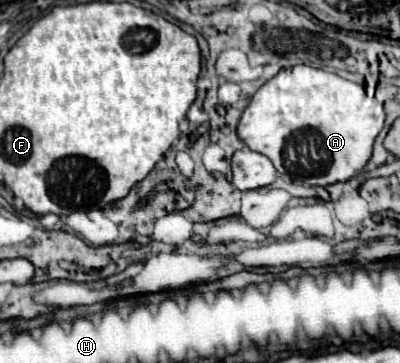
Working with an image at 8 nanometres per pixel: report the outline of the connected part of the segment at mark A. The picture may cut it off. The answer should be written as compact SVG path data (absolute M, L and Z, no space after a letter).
M302 64L290 70L280 70L272 80L258 88L238 122L238 136L250 150L270 158L278 174L290 176L292 182L302 186L330 186L350 180L366 166L372 156L372 144L382 126L384 108L366 94L364 86Z

